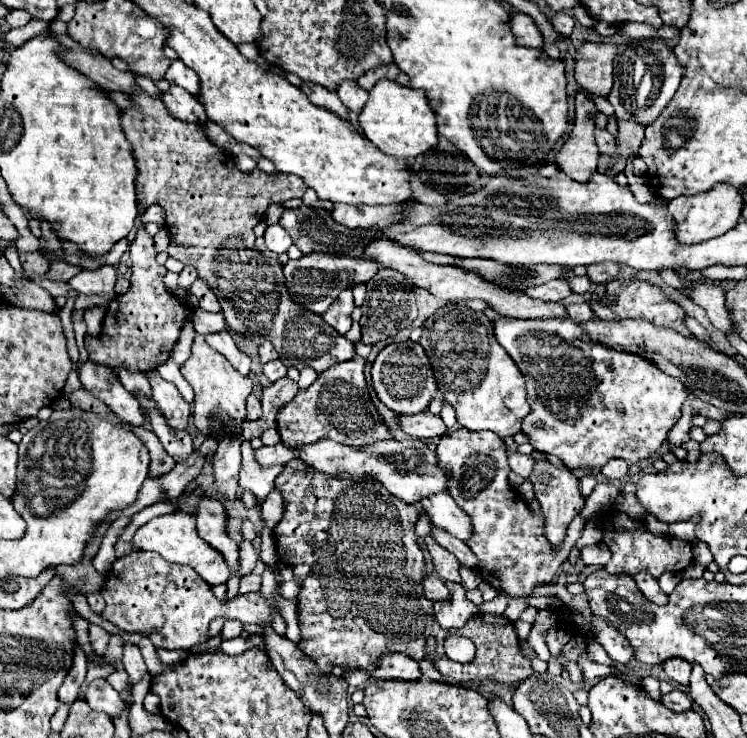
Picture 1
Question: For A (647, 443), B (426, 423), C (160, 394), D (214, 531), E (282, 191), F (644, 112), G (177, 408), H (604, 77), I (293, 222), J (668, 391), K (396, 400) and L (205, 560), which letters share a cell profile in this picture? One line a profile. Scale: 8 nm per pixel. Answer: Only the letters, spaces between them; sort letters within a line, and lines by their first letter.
A J
B
C G
D
E
F
H
I
K
L

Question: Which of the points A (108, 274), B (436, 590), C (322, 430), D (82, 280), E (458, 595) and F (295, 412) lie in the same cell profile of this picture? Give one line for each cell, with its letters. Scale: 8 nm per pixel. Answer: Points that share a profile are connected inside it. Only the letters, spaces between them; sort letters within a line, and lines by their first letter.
A D
B
C F
E

